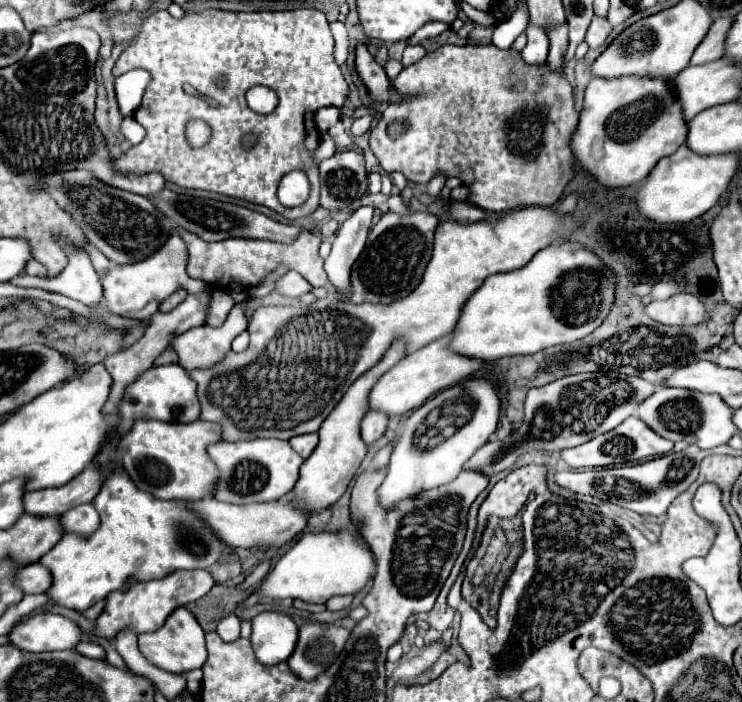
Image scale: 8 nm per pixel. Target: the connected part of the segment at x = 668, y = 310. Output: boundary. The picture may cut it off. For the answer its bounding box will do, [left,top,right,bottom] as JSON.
[646,295,706,325]

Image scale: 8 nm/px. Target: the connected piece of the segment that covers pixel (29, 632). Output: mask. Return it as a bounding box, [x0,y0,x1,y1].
[8,611,82,653]

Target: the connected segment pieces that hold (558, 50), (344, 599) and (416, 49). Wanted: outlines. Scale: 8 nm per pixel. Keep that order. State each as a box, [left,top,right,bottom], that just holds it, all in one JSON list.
[[548,23,568,69],[326,595,352,611],[402,45,426,65]]

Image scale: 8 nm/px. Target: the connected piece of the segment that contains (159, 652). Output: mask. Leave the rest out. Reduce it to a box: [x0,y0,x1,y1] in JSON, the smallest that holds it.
[138,607,206,673]

